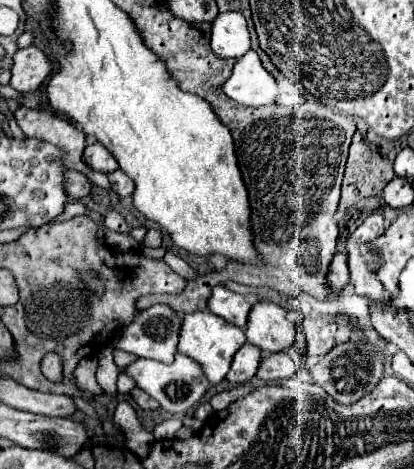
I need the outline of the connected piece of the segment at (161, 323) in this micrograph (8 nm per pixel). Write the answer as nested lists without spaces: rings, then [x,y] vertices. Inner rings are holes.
[[[166,304],[142,310],[136,320],[124,328],[122,338],[114,344],[118,350],[140,358],[154,358],[170,364],[176,354],[182,318]]]

